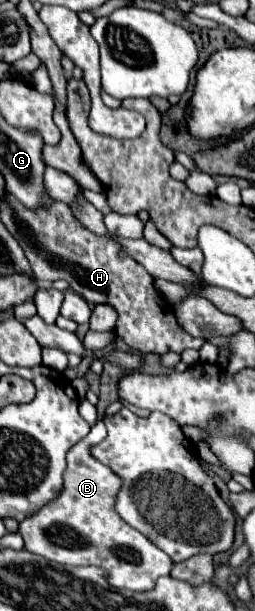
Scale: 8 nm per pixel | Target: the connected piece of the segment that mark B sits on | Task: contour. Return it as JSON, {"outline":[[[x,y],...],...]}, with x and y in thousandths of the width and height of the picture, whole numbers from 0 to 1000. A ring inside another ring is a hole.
{"outline":[[[384,689],[353,702],[353,709],[267,738],[267,748],[259,748],[267,768],[251,774],[251,800],[235,804],[227,813],[212,813],[196,823],[180,823],[141,843],[94,849],[78,856],[71,869],[94,879],[102,899],[133,908],[157,908],[188,918],[220,918],[220,921],[251,921],[251,925],[369,925],[369,928],[392,928],[392,931],[416,935],[424,954],[455,964],[596,967],[612,961],[620,944],[667,941],[667,931],[675,931],[682,921],[635,899],[620,899],[588,882],[573,882],[557,872],[541,872],[494,853],[478,853],[463,846],[463,840],[447,836],[447,817],[455,817],[455,807],[463,807],[478,787],[416,761],[384,758],[345,738],[345,732],[361,725],[392,725],[408,715],[416,715],[416,699],[400,696],[400,689]]]}

